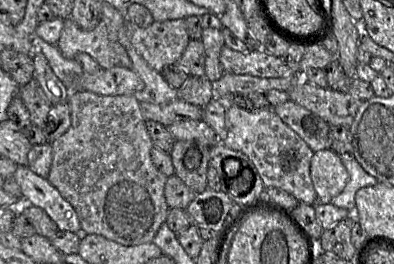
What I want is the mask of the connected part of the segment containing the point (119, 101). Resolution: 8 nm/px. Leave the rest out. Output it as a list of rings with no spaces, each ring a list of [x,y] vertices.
[[[77,88],[72,90],[67,103],[71,125],[51,143],[52,163],[47,180],[73,206],[82,234],[98,234],[125,246],[152,242],[170,210],[164,195],[168,177],[152,162],[151,150],[154,145],[137,95],[107,96]]]

